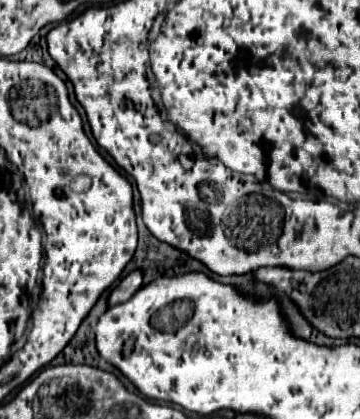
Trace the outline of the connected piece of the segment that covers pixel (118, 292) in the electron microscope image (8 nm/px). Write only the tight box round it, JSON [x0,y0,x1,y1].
[109,270,143,306]

